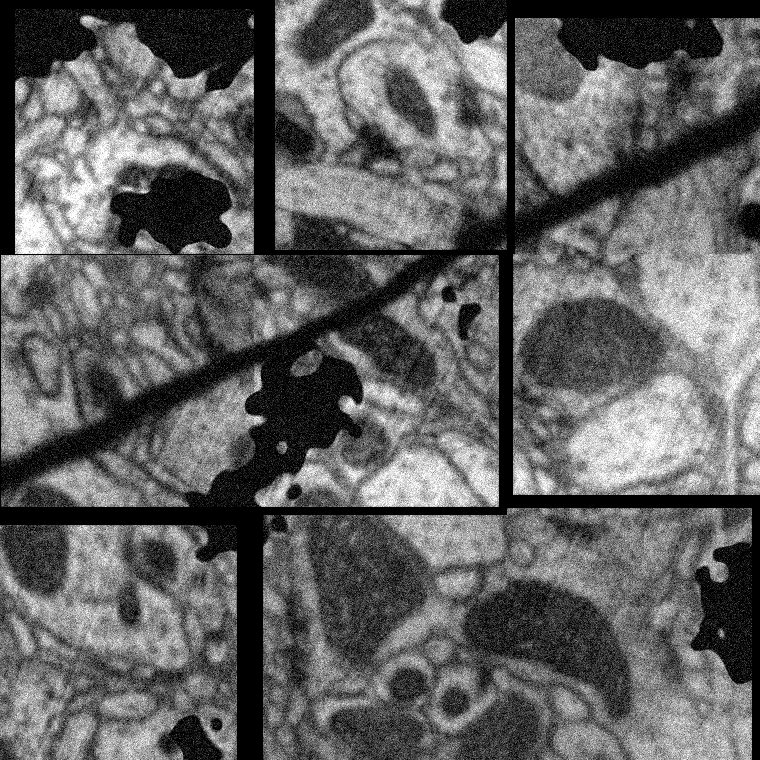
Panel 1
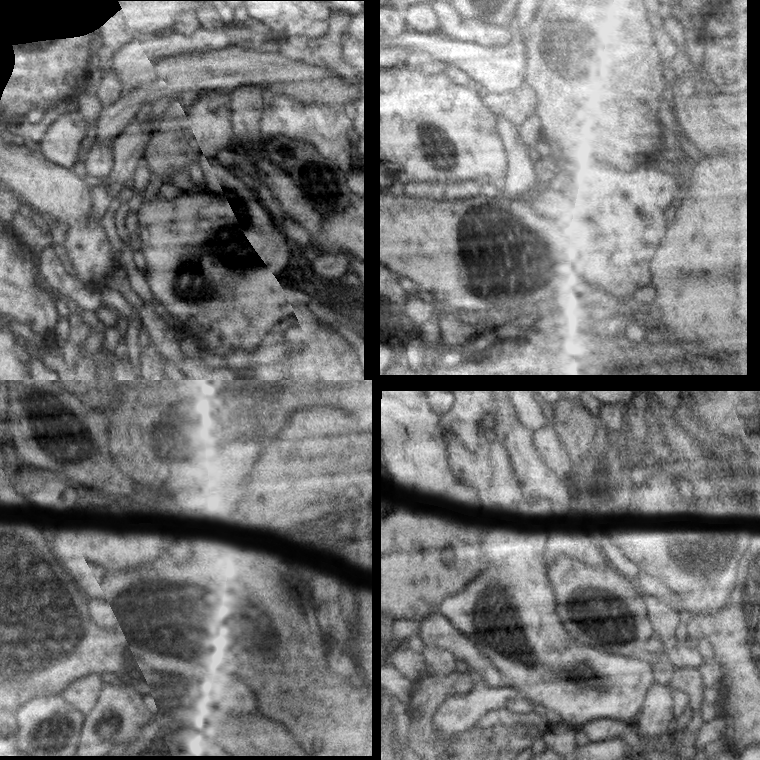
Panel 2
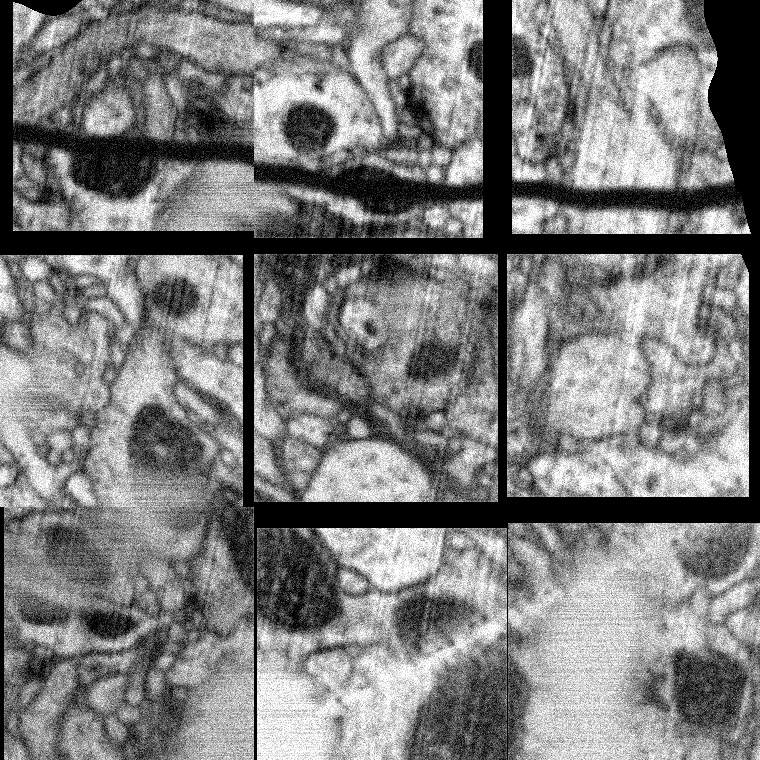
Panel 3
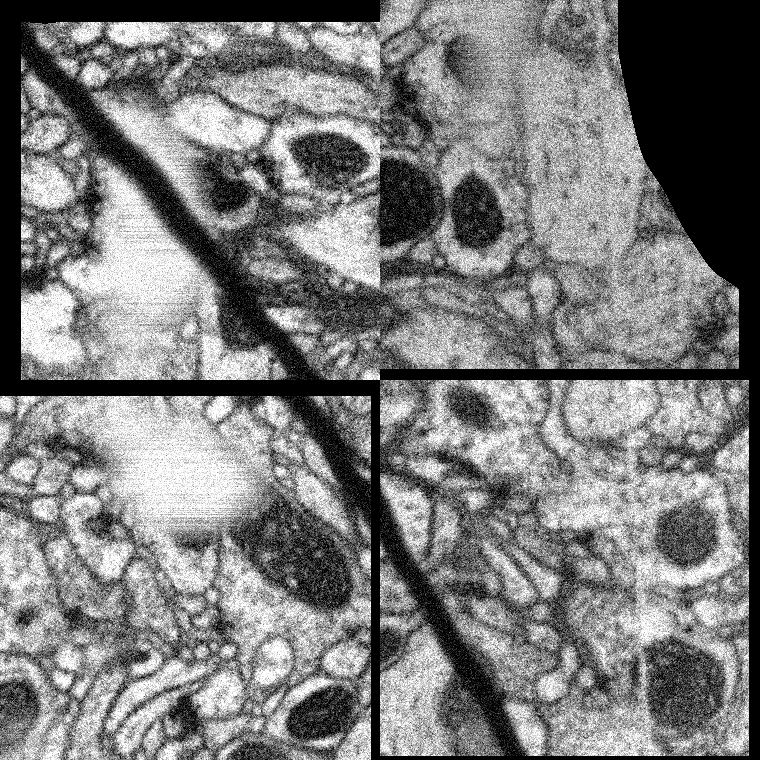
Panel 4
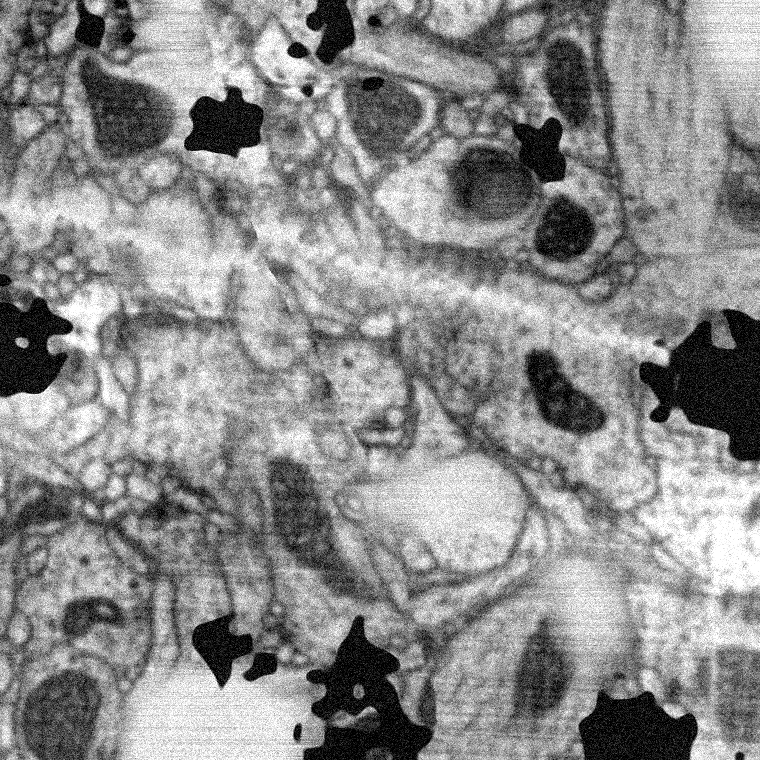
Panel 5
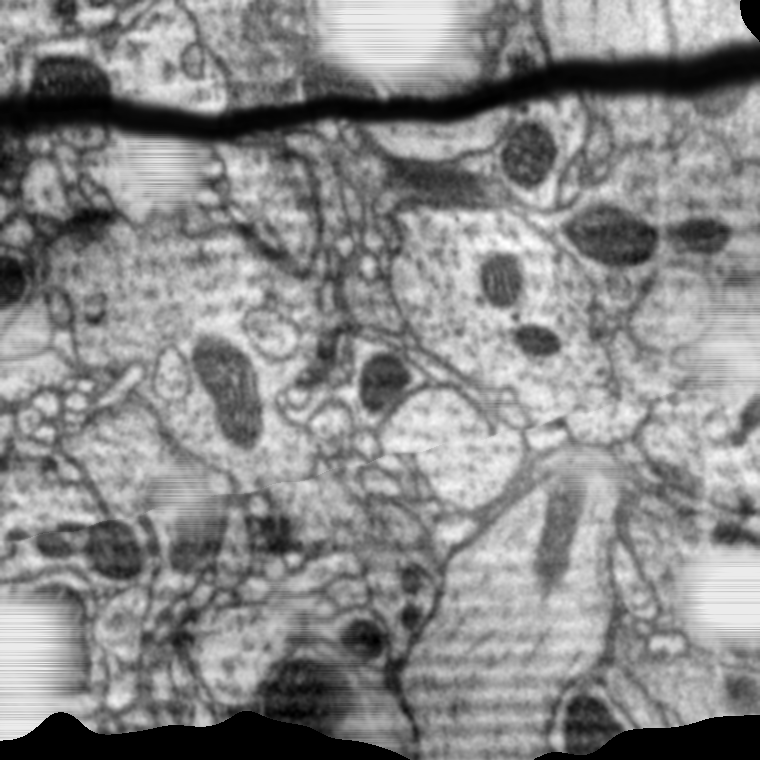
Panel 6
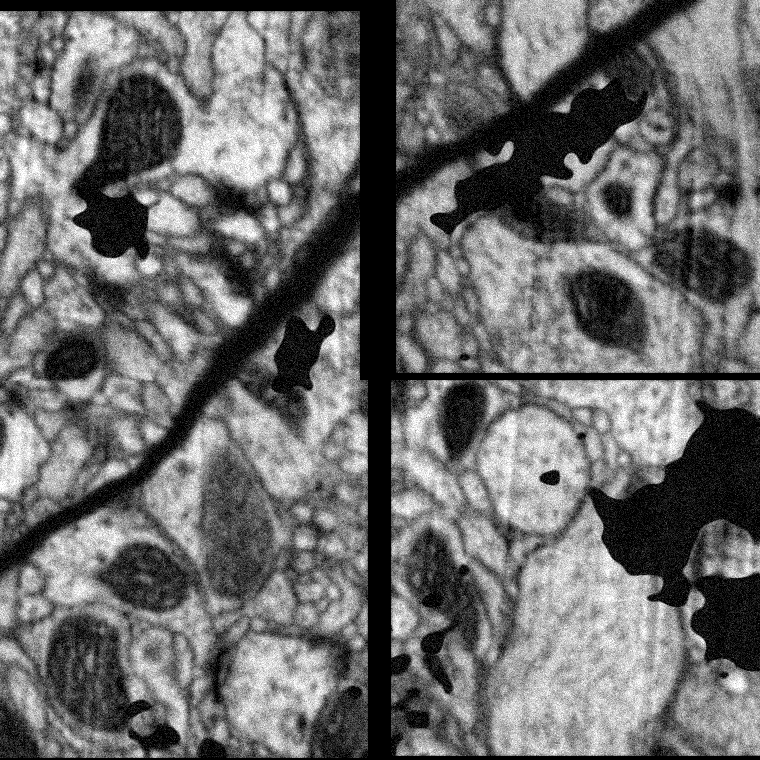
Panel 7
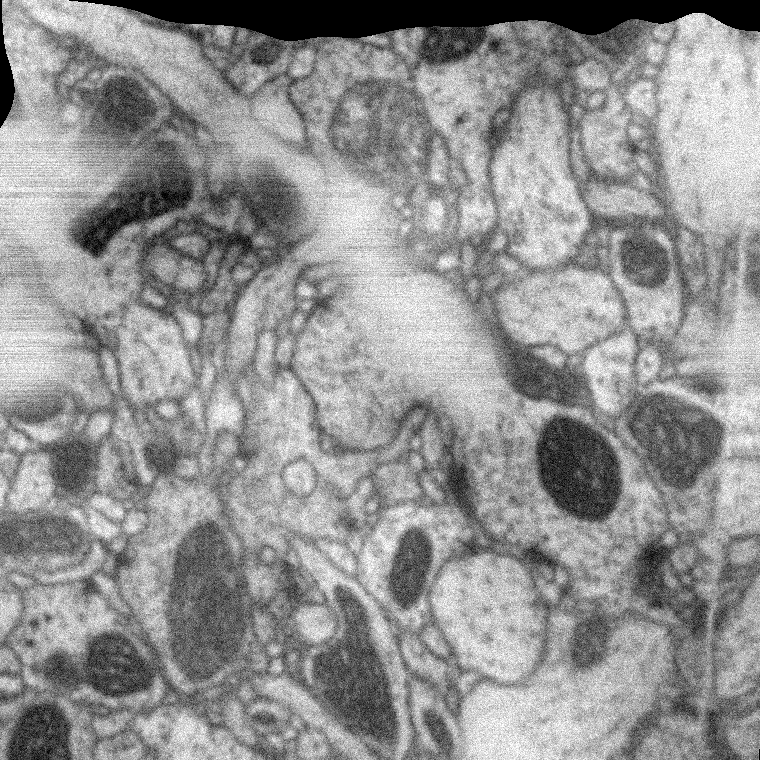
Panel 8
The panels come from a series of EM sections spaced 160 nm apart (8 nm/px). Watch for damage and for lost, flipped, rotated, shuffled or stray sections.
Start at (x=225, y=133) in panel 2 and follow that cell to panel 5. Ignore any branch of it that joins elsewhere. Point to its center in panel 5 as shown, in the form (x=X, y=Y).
(x=162, y=171)

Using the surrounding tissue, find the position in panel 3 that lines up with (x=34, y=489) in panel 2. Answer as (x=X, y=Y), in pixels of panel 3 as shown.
(x=303, y=414)

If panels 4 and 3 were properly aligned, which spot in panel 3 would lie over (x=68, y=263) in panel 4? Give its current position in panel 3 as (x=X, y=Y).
(x=25, y=206)

